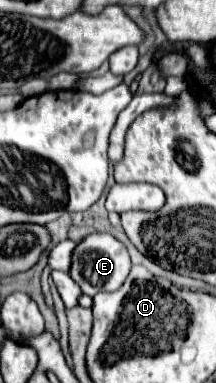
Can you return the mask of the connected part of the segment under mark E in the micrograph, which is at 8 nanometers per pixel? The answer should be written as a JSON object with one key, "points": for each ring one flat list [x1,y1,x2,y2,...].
{"points":[[93,232,89,236,85,236,73,250,71,254,71,278,79,284,81,292,95,296,97,292,113,292,121,286,121,282,125,282,127,274,131,270,131,260,127,254,127,248,113,238,111,234,101,234,101,232]]}

